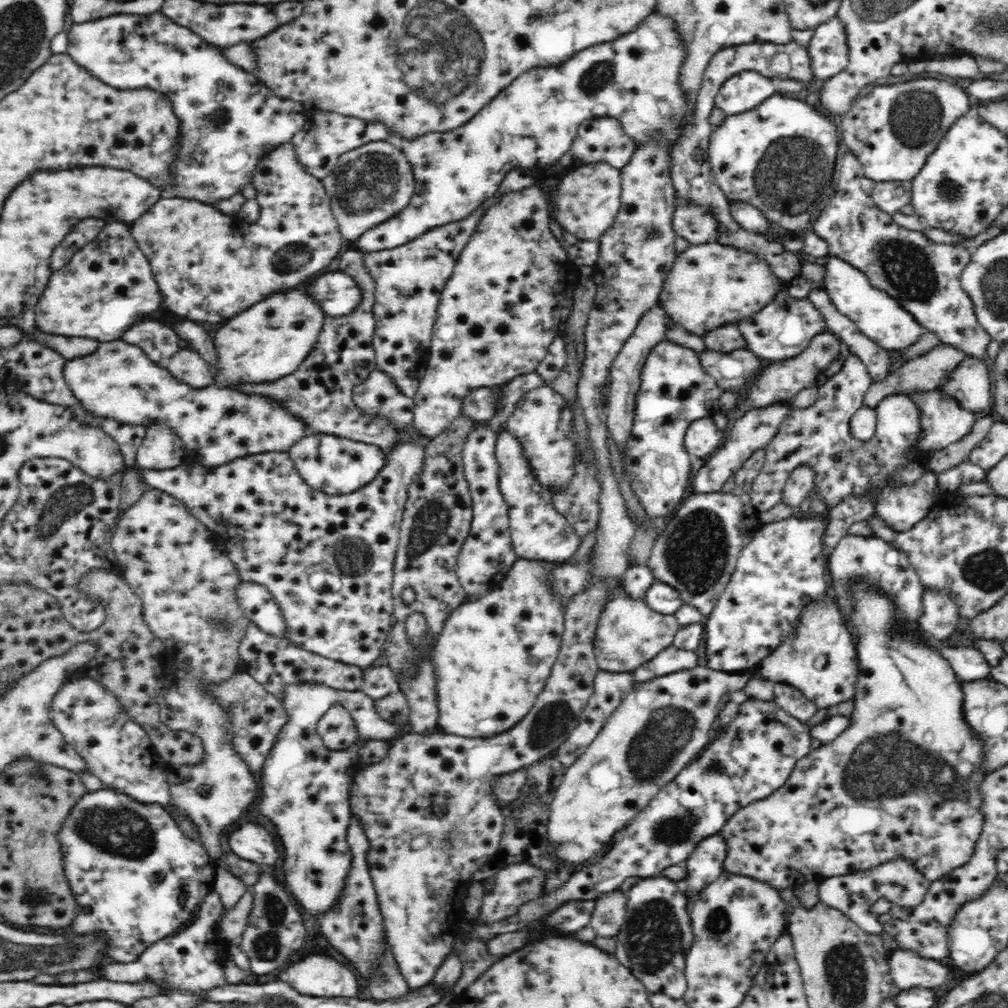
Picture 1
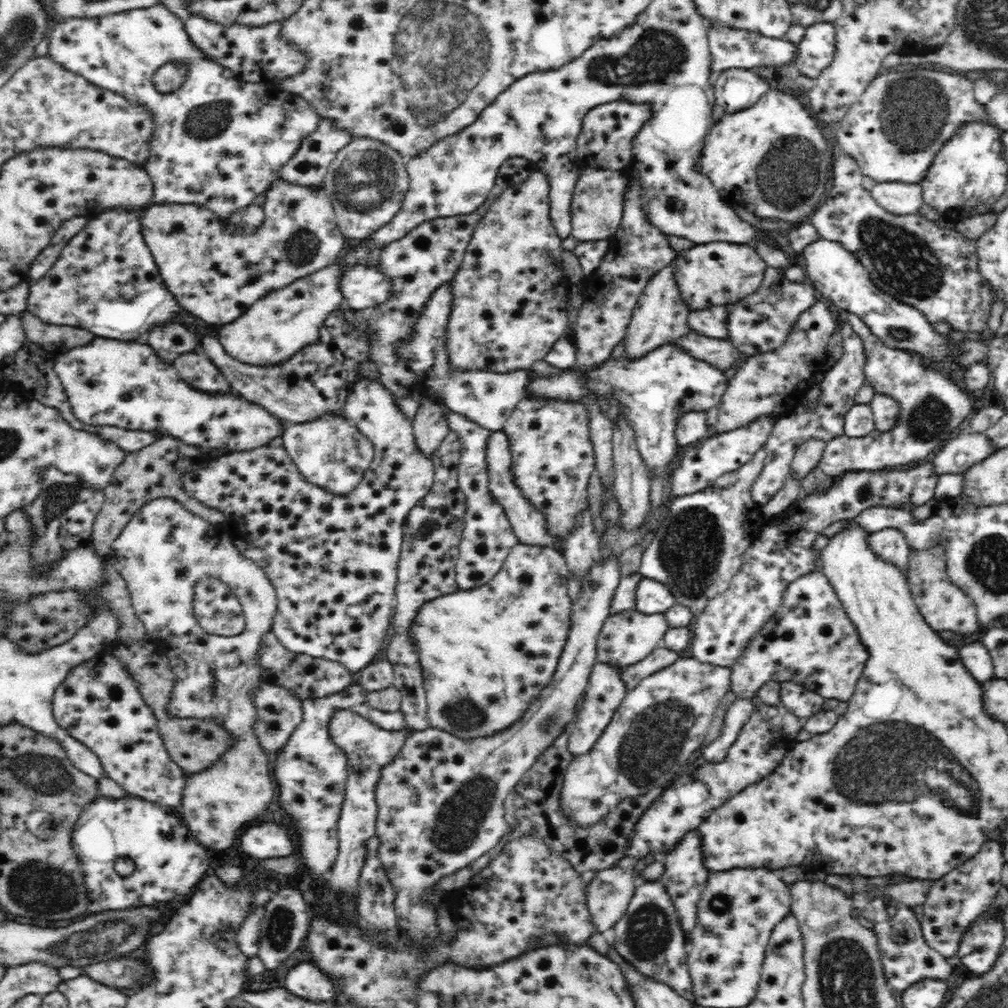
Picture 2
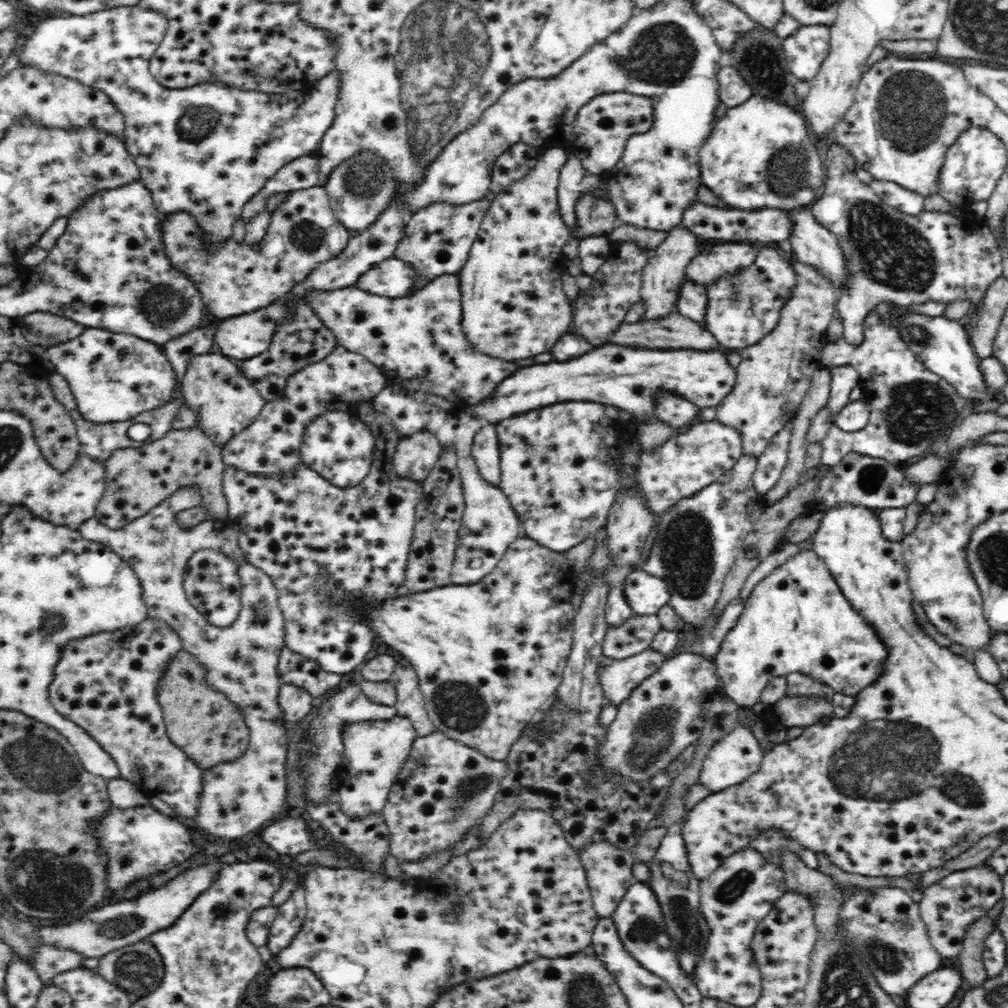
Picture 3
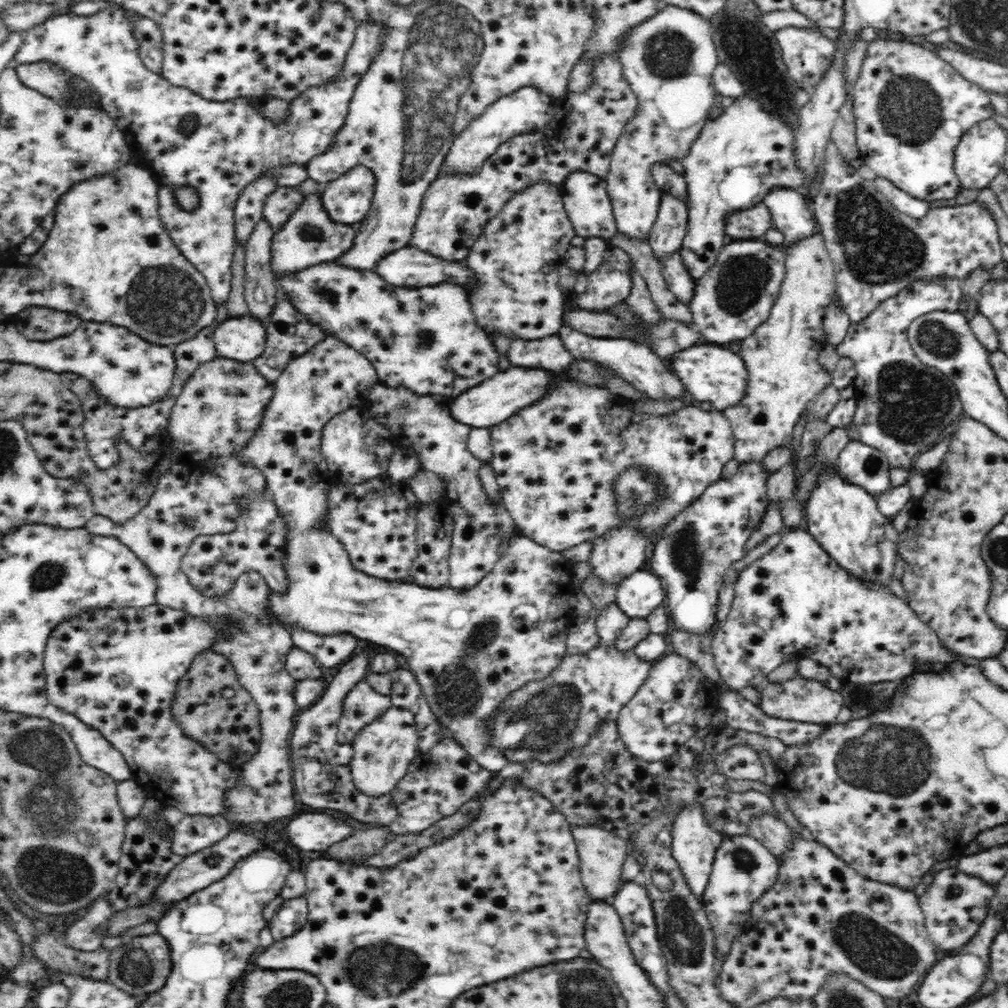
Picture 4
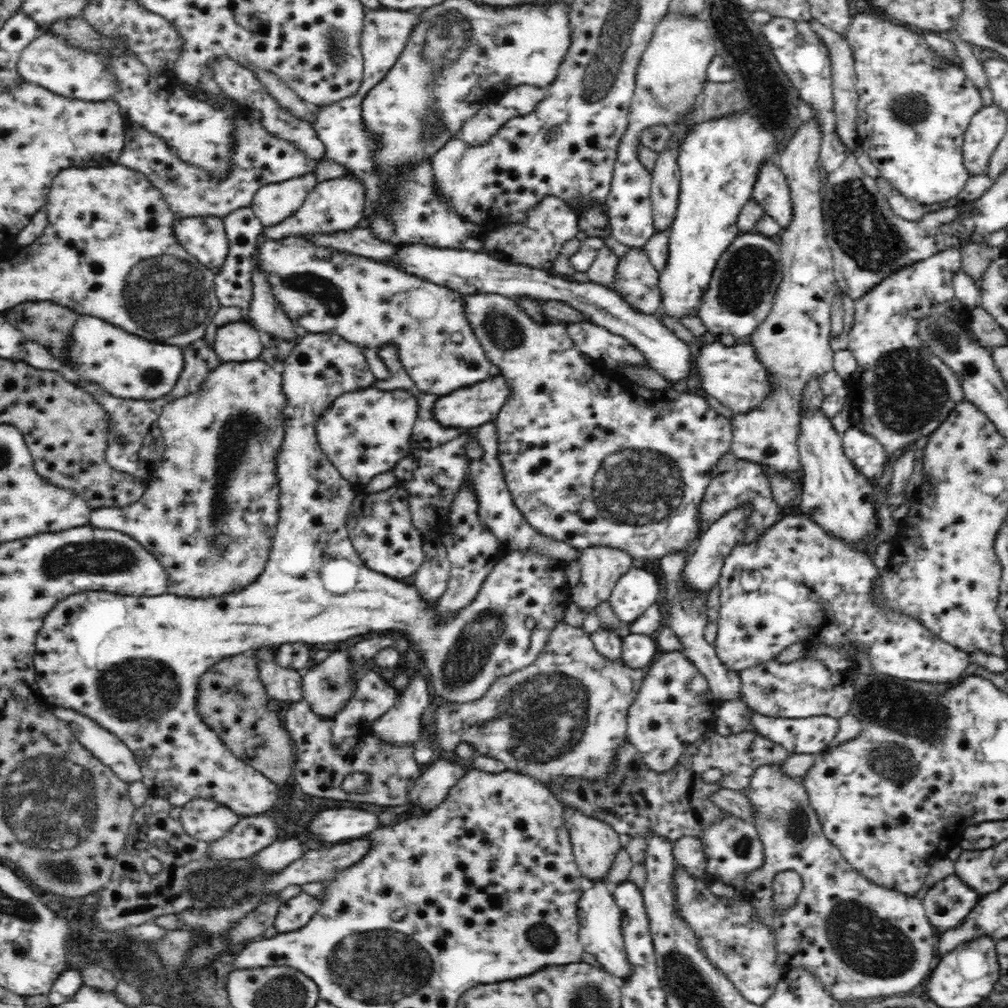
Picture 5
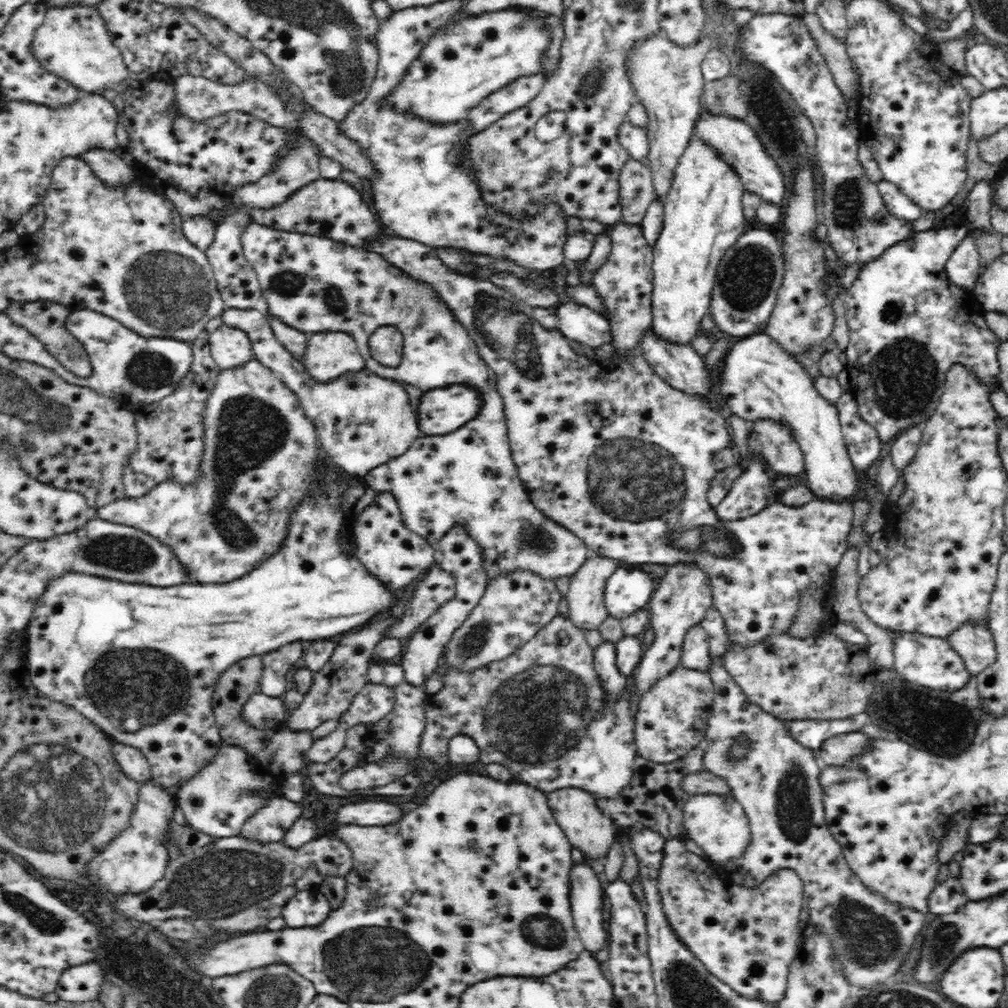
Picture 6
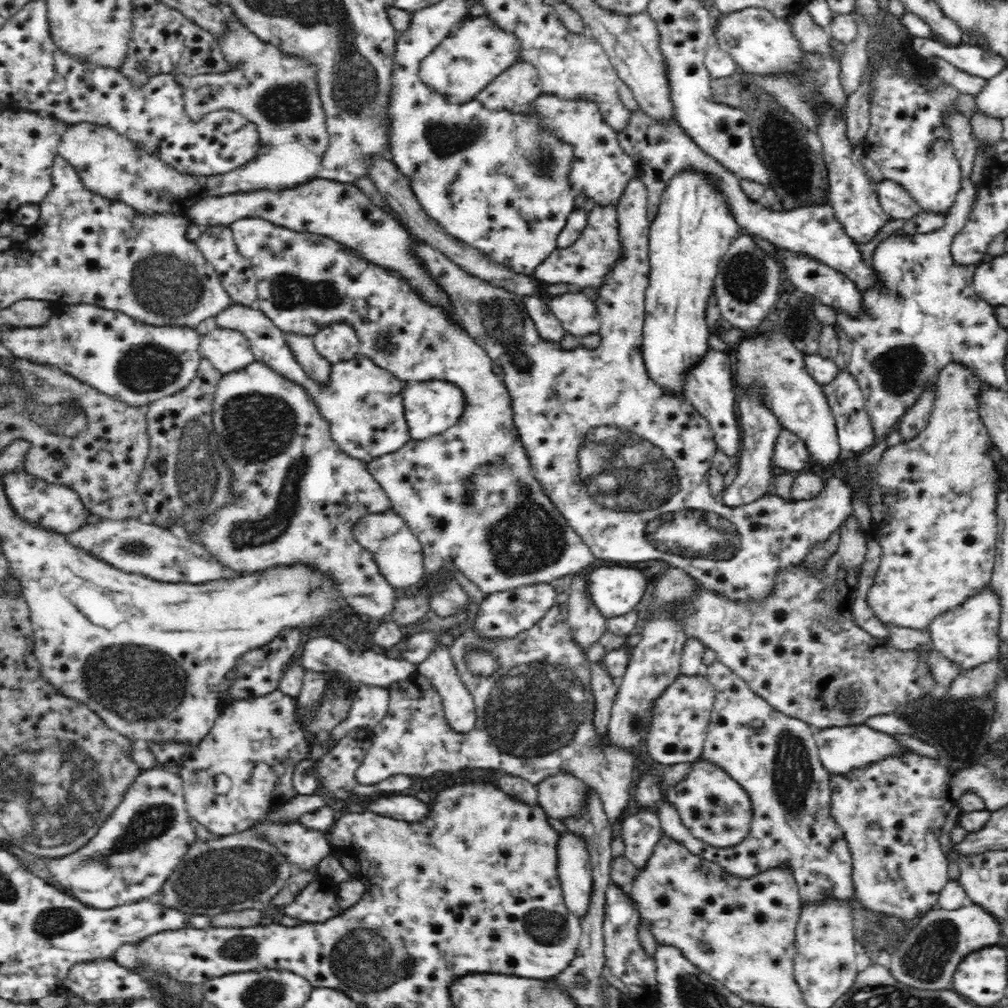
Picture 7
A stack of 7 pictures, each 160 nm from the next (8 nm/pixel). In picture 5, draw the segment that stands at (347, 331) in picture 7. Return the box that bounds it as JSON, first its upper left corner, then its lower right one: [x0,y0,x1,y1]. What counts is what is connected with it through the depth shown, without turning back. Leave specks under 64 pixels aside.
[33,333,571,819]

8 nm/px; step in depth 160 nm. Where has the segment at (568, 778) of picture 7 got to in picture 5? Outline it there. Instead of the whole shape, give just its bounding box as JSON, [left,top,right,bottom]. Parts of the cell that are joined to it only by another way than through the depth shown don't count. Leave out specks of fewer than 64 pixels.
[563,809,622,881]

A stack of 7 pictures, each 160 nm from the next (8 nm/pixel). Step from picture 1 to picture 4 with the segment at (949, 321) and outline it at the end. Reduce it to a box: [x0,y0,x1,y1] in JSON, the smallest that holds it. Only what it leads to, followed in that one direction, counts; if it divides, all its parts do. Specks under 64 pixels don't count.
[811,140,1003,324]

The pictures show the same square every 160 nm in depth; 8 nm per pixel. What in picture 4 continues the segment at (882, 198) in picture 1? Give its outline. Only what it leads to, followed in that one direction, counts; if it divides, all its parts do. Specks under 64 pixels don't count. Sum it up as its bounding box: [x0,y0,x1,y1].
[872,177,930,219]

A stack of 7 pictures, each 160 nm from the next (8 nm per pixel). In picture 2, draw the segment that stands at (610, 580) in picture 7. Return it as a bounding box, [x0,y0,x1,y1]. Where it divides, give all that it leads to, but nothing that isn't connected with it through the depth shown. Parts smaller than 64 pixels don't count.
[636,577,676,615]

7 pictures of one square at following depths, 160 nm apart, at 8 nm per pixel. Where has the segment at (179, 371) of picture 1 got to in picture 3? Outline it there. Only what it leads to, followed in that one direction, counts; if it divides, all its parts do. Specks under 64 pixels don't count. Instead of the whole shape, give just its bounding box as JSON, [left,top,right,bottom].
[181,351,266,447]

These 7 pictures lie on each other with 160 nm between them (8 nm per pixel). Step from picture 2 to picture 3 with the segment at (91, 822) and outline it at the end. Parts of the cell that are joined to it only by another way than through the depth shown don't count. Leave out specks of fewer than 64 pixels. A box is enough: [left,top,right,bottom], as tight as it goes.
[95,806,196,892]

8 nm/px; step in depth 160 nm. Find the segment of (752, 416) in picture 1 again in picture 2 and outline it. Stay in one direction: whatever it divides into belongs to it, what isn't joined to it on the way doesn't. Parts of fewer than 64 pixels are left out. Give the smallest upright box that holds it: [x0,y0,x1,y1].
[670,415,778,496]

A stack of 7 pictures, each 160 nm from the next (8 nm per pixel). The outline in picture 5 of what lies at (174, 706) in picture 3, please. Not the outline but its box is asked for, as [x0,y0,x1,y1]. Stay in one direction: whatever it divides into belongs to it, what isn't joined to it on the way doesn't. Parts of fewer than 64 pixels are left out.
[196,653,294,785]

